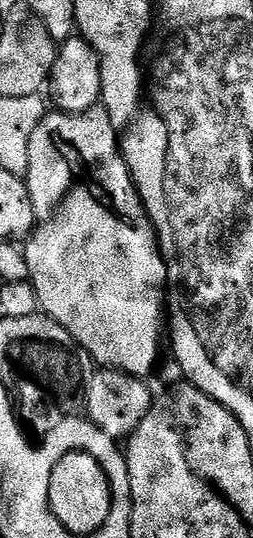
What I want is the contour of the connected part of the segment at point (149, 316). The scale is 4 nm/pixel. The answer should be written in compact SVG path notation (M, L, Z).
M98 105L74 115L64 113L45 114L43 121L39 121L39 129L35 129L34 135L31 136L31 157L29 158L27 182L31 205L37 222L33 228L33 234L29 236L23 250L29 270L28 280L33 284L35 293L39 297L40 310L59 325L63 325L63 329L67 329L67 333L71 333L71 337L75 337L75 341L81 346L81 349L92 357L94 364L105 369L122 371L128 375L152 376L159 360L162 358L161 330L164 327L166 330L167 327L169 271L165 268L165 257L161 254L161 244L157 237L157 230L153 228L145 203L141 200L141 194L137 192L137 186L133 183L129 166L121 152L121 140L111 117L105 112L104 106Z

